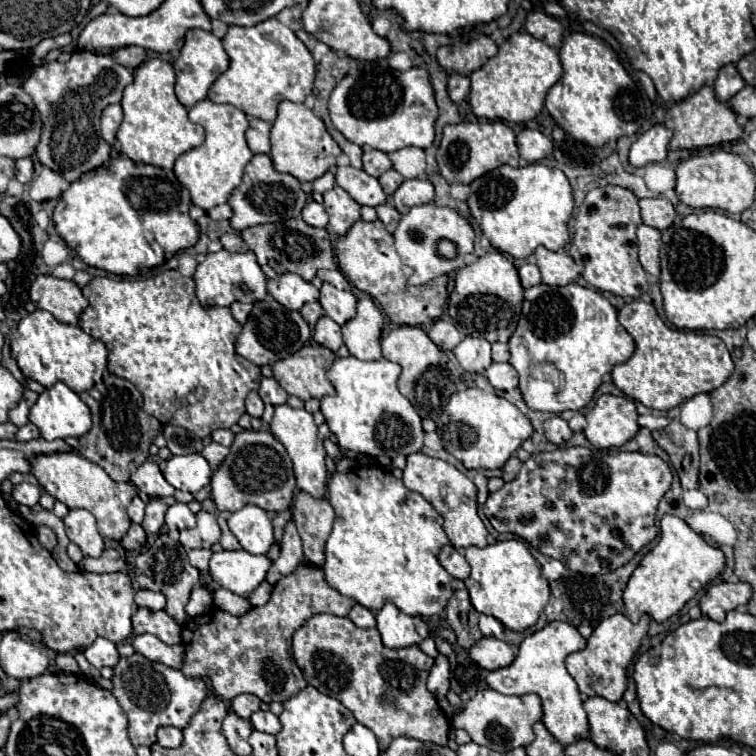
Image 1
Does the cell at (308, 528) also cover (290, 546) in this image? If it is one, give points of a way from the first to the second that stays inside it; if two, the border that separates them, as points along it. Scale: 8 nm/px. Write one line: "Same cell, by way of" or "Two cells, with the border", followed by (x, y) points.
Two cells, with the border (291, 520), (293, 520), (293, 523), (295, 524), (297, 531), (299, 532), (299, 537), (302, 541), (302, 548), (304, 551), (305, 561)

